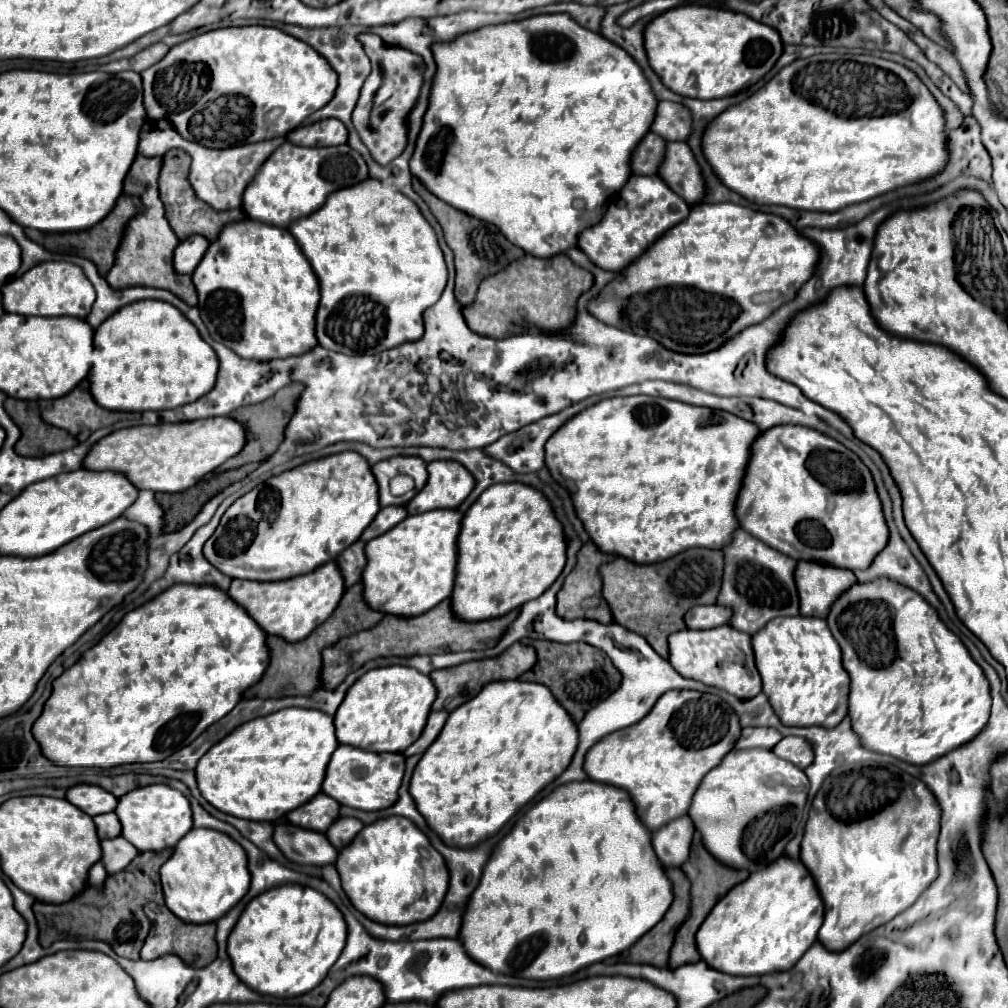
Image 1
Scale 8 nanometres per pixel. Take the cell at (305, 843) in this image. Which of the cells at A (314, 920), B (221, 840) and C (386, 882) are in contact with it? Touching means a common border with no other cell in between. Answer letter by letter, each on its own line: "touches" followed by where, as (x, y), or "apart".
A: apart
B: apart
C: touches (338, 857)

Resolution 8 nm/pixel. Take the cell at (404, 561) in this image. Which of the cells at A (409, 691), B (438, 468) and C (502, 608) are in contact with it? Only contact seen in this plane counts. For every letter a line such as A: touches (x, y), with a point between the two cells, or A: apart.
A: apart
B: touches (432, 510)
C: touches (456, 556)

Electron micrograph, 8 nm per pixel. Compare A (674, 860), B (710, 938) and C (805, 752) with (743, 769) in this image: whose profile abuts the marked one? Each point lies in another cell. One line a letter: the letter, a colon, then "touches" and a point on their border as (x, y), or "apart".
A: touches (692, 821)
B: touches (768, 864)
C: touches (787, 760)

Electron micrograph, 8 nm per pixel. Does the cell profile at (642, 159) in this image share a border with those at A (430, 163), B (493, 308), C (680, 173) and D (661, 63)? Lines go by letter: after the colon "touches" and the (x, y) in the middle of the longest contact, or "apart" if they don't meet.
A: touches (633, 149)
B: apart
C: touches (662, 158)
D: apart

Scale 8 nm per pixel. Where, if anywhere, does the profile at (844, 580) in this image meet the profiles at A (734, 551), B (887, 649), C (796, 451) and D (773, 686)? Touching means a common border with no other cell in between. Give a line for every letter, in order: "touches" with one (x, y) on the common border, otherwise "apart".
A: touches (796, 588)
B: touches (836, 598)
C: touches (825, 564)
D: touches (812, 616)

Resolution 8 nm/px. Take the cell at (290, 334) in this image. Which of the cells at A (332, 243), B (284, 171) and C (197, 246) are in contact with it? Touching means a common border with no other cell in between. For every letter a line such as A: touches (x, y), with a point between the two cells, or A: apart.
A: touches (313, 274)
B: touches (265, 223)
C: touches (200, 258)

